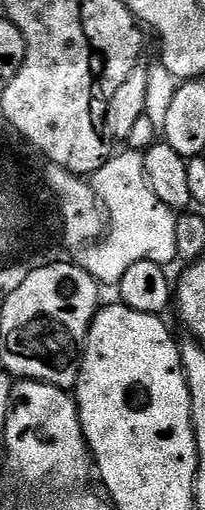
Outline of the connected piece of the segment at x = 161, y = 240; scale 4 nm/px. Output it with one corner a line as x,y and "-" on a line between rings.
141,164
114,166
101,169
93,176
95,193
109,211
109,229
98,242
88,245
80,253
84,254
77,258
78,265
98,280
103,288
118,287
121,276
125,276
133,264
141,264
141,260
149,260
167,268
178,256
176,211
161,204

